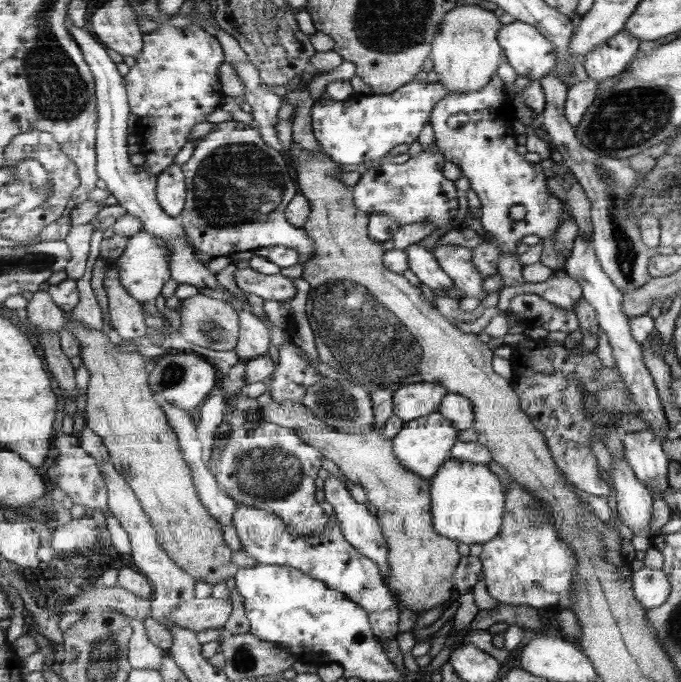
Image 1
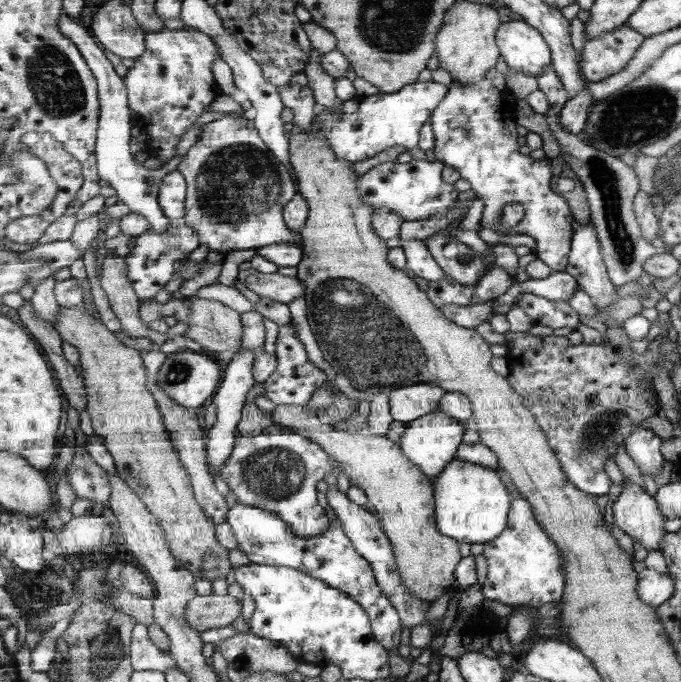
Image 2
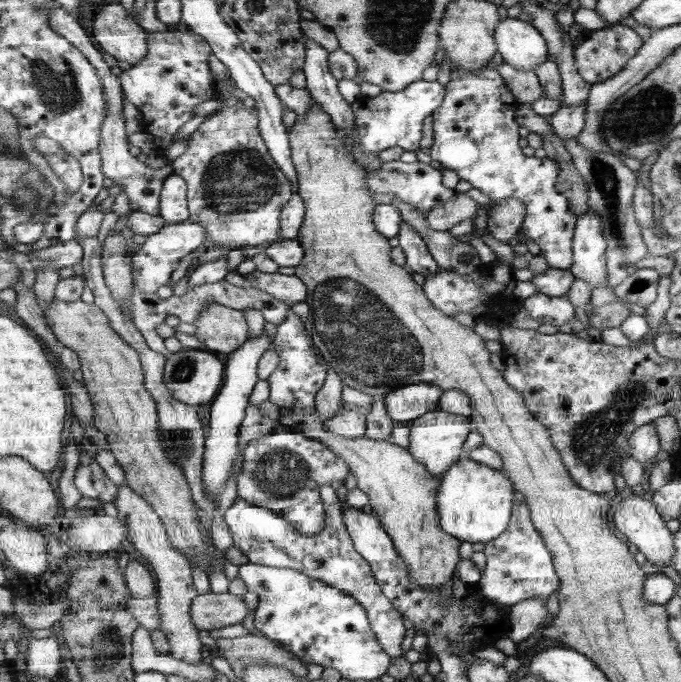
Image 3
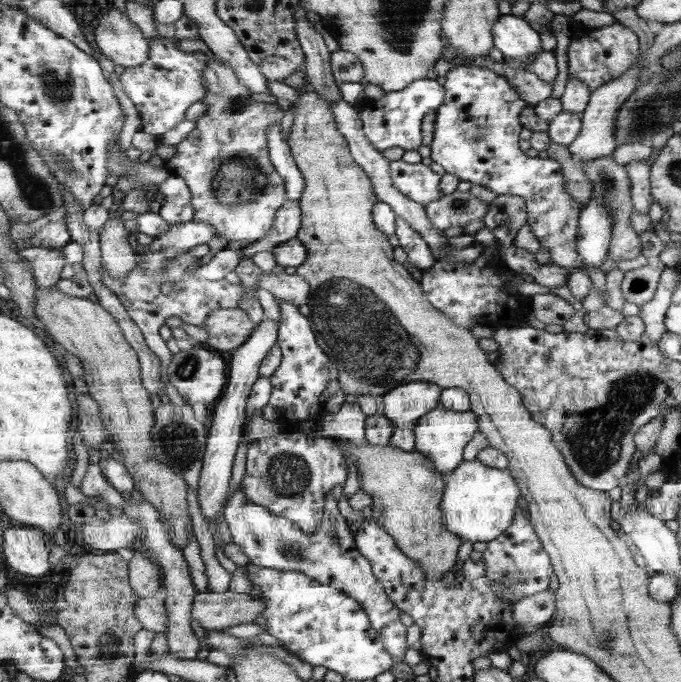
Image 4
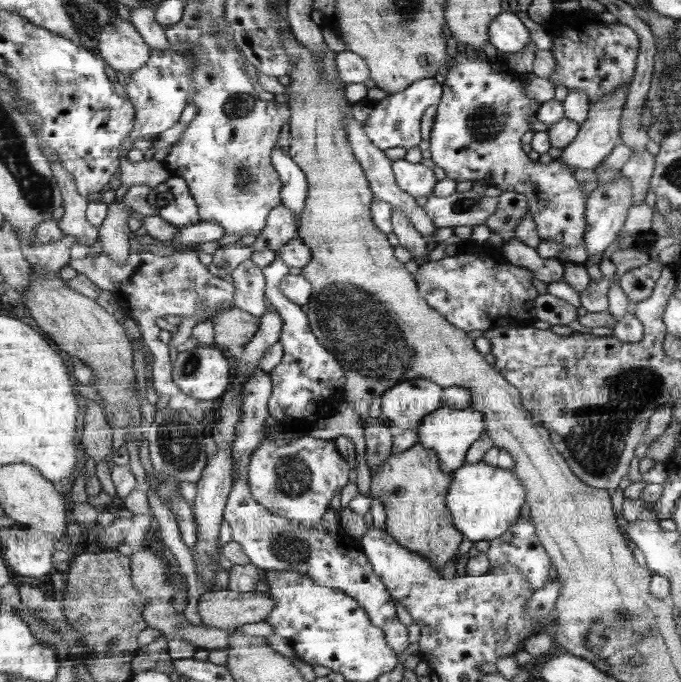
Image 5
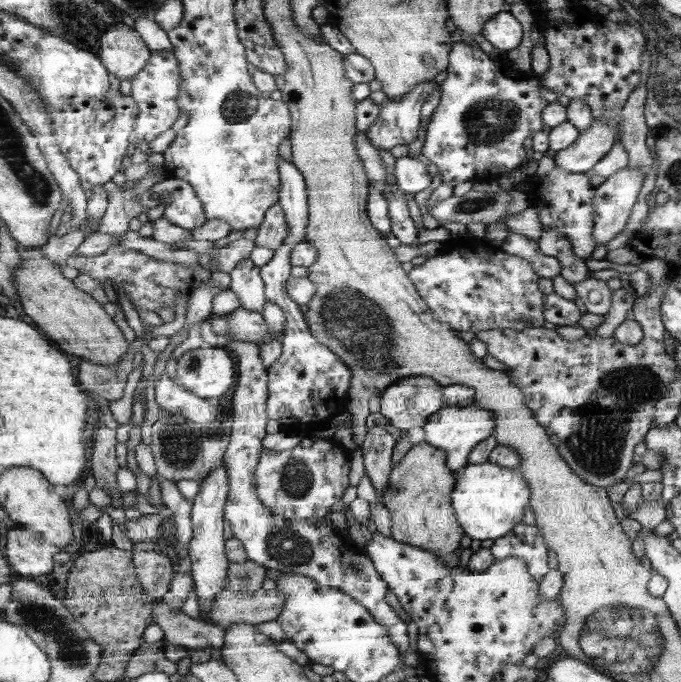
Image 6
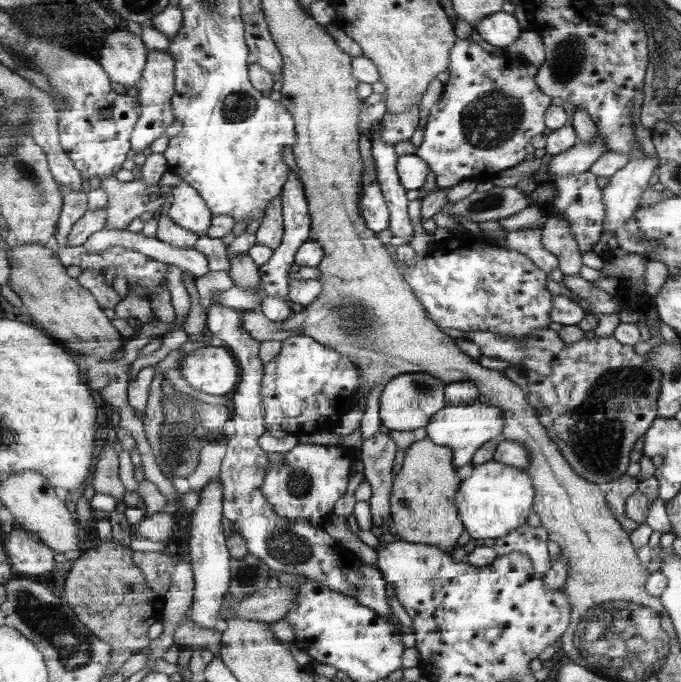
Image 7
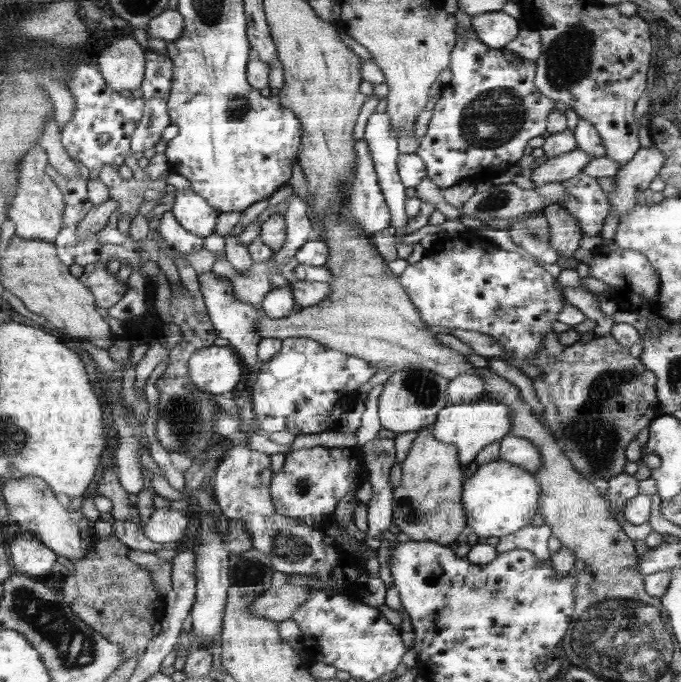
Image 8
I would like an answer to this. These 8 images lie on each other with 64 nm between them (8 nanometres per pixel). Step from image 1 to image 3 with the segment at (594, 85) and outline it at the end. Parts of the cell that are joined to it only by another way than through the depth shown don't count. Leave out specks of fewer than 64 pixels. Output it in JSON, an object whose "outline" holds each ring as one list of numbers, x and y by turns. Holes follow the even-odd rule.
{"outline":[[580,101,576,105,563,105,560,110,548,118,552,131,562,140,568,139,568,137,578,137,584,130,585,112,586,101]]}

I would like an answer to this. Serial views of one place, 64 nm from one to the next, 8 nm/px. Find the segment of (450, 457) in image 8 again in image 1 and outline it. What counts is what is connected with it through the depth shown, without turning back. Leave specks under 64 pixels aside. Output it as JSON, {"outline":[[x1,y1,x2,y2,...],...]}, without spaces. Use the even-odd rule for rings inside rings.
{"outline":[[270,400,262,408,262,421,292,428,304,442,319,449,325,458,334,462,350,484,360,484,366,489,367,500,376,506,376,516,387,545,387,558,391,570,388,571,388,580,386,581,390,582,392,588,396,588,396,594,400,598,398,602,402,602,406,608,412,608,412,612,421,615,426,610,444,605,446,600,450,601,452,574,455,574,454,570,456,570,456,566,459,566,460,559,463,558,462,554,458,554,456,541,441,535,434,526,430,481,411,472,398,460,392,440,376,430,370,434,339,432,331,425,319,420,306,406,294,401]]}

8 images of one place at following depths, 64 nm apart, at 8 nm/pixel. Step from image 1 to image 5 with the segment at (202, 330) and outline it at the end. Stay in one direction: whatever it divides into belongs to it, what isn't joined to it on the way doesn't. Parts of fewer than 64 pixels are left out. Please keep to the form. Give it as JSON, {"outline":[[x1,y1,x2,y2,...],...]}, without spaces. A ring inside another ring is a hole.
{"outline":[[241,308,222,309,210,318,214,328,214,343,212,346,225,348,230,346,245,346,255,338,260,328,260,318,252,316]]}

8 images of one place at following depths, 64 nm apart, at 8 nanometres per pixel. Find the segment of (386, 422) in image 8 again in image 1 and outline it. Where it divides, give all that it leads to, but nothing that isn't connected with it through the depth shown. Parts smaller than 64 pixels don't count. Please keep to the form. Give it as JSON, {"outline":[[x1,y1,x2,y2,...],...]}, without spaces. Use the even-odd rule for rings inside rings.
{"outline":[[414,383,393,391,393,413,410,422,439,412,447,389,439,383]]}

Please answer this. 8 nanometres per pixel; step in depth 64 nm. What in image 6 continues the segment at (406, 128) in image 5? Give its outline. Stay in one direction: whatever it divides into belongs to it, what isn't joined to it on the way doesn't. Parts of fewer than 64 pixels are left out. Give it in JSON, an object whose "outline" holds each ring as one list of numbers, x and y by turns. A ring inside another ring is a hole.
{"outline":[[424,81,420,83,420,86,414,87,412,91,398,99,386,99,380,108,378,117,368,128,367,137,370,142,376,148,384,148,384,150,414,142,420,132,420,110,424,102,434,94,434,90,436,90,436,81]]}

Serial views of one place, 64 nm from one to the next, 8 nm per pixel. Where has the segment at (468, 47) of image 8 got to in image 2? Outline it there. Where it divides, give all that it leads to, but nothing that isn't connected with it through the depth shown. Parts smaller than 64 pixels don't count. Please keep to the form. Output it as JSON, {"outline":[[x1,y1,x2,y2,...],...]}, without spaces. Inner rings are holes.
{"outline":[[493,69,480,82,474,82,474,84,452,82,448,88,450,90,443,98,443,102,440,102,439,106,432,111,430,124,432,124,435,144,431,152,446,166,452,166,458,170,461,178,470,182,471,189,484,202,484,211,479,223,481,227,498,231,498,228,502,226,502,221,500,221,502,208,510,202,519,203,525,208,525,215,518,225,506,229,506,235,528,234,528,236,533,236,536,240,537,258,545,262,552,271,566,270,576,220,566,200,554,194,550,187,550,180,553,176,552,164,547,164,545,159,536,160,518,152,518,132,516,132,514,116,512,116,514,104,512,104,510,92,506,90,504,75]]}

